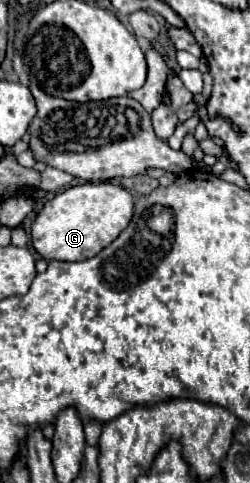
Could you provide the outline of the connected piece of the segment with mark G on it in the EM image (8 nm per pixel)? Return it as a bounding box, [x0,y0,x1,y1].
[32,174,160,262]

